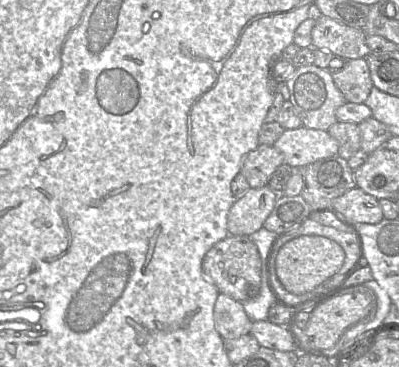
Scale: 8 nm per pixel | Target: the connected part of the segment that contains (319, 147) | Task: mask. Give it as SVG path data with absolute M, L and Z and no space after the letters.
M301 126L286 129L274 146L283 154L284 162L293 168L304 168L323 158L338 155L339 143L327 130Z

